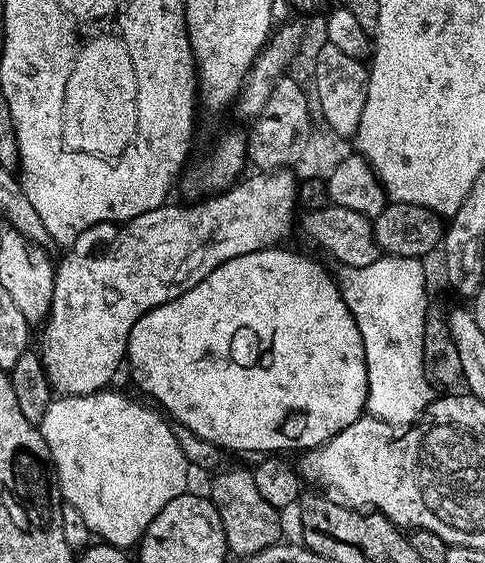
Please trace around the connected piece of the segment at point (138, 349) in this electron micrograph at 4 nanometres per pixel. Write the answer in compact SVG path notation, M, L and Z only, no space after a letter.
M285 247L259 249L250 255L238 255L222 263L202 283L186 291L178 299L167 301L157 309L150 310L134 323L128 336L126 354L127 368L132 368L132 377L136 385L148 397L153 397L159 408L177 426L189 429L203 441L221 447L223 450L237 449L240 453L260 453L256 455L276 455L280 449L317 449L319 445L338 435L354 420L352 413L352 373L358 379L365 376L363 337L359 334L358 323L352 318L350 308L344 302L339 284L328 275L316 262L300 253L291 253Z

